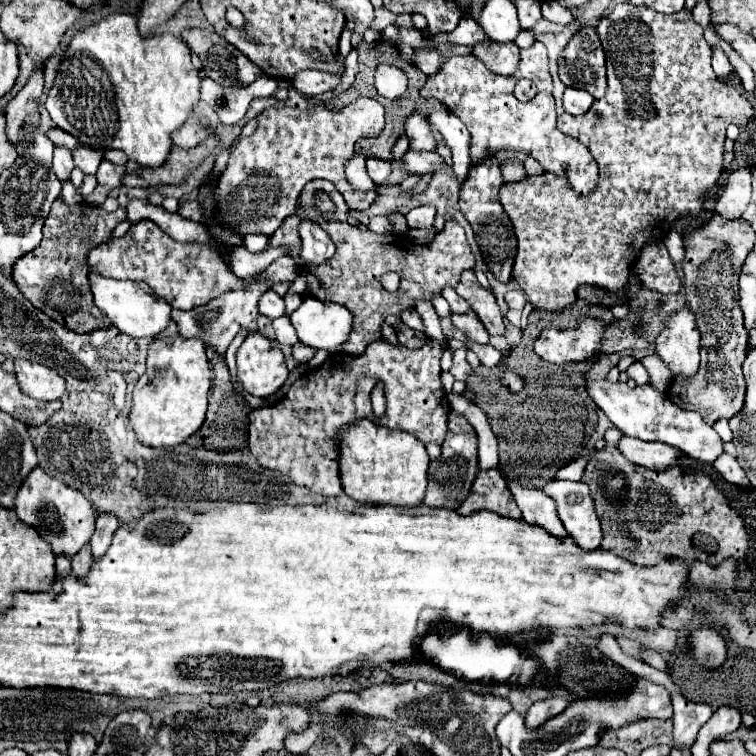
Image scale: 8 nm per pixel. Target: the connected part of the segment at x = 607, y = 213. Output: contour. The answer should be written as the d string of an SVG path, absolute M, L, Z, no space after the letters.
M629 2L617 4L607 16L601 18L599 26L597 26L597 34L599 40L605 48L607 54L607 80L609 80L609 88L607 94L601 100L595 100L593 106L581 114L581 116L573 116L573 114L561 114L557 120L557 128L563 134L569 134L573 138L577 138L579 142L583 142L589 152L593 154L593 158L599 164L599 184L597 190L589 196L589 198L577 198L577 194L573 194L573 190L569 188L569 184L565 184L559 176L545 172L541 176L527 176L519 182L505 182L499 190L499 200L505 208L505 214L509 216L513 230L515 230L515 238L517 238L517 254L515 254L515 264L513 264L513 280L521 286L521 290L527 294L529 302L533 304L535 310L547 310L547 312L563 312L567 306L571 306L577 300L577 288L579 286L597 286L603 288L611 294L621 292L623 296L627 294L627 284L629 284L629 270L631 264L639 258L641 248L649 242L661 242L665 240L665 236L671 230L671 224L681 218L683 214L691 214L691 216L699 216L703 212L703 202L709 190L713 190L719 182L719 176L723 174L723 156L725 156L725 130L731 122L741 122L747 124L749 118L753 116L753 108L749 104L749 100L745 96L741 96L733 86L727 86L725 82L721 82L711 68L711 46L705 42L703 38L703 28L693 22L691 12L689 10L681 10L677 14L661 14L649 6L633 6Z

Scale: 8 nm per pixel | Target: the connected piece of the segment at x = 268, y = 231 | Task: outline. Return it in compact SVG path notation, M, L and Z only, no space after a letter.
M359 98L341 112L329 112L321 106L311 112L301 112L289 106L261 112L257 130L247 138L239 138L231 146L227 168L219 176L219 184L213 188L217 206L215 220L241 236L273 236L281 222L295 212L301 188L313 178L331 180L351 210L369 208L375 200L375 192L351 188L345 176L345 164L355 154L355 142L361 136L379 136L383 126L385 108L373 98Z

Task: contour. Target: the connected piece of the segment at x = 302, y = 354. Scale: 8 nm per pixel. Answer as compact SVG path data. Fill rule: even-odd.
M297 342L291 350L293 350L293 358L295 358L295 362L299 362L299 364L307 364L307 362L313 358L313 354L315 354L313 348L309 348L309 346L301 344L301 342Z

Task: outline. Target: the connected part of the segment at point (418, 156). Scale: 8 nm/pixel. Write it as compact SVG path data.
M409 150L403 156L403 162L407 166L407 172L419 172L419 174L439 172L439 170L447 168L445 160L437 152L413 152L413 150Z

